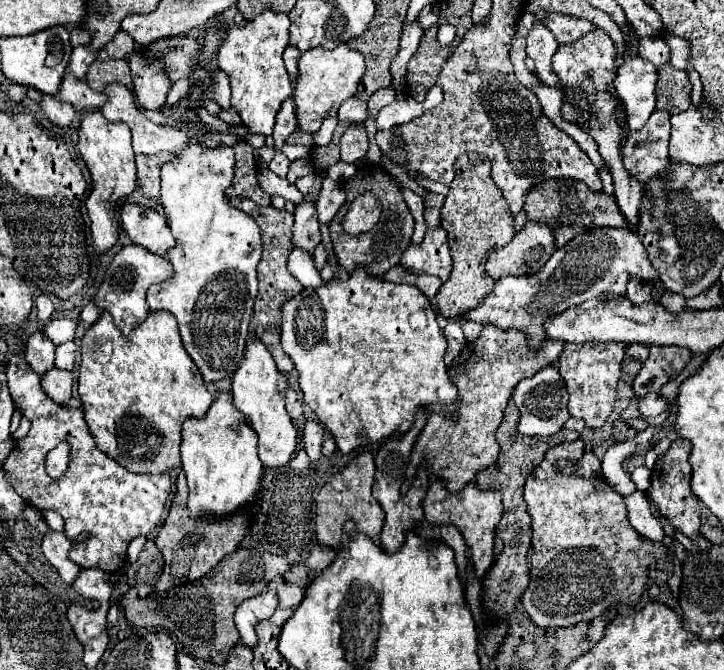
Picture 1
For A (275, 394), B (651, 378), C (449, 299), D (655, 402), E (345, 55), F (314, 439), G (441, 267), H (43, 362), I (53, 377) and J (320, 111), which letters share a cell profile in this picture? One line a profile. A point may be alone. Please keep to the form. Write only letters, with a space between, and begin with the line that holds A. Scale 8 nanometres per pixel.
A
B
C
D
E J
F
G
H
I

